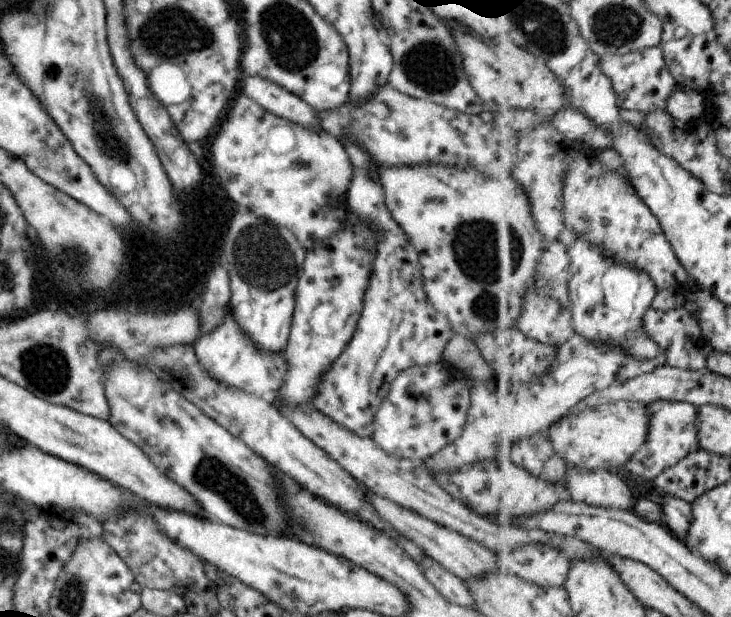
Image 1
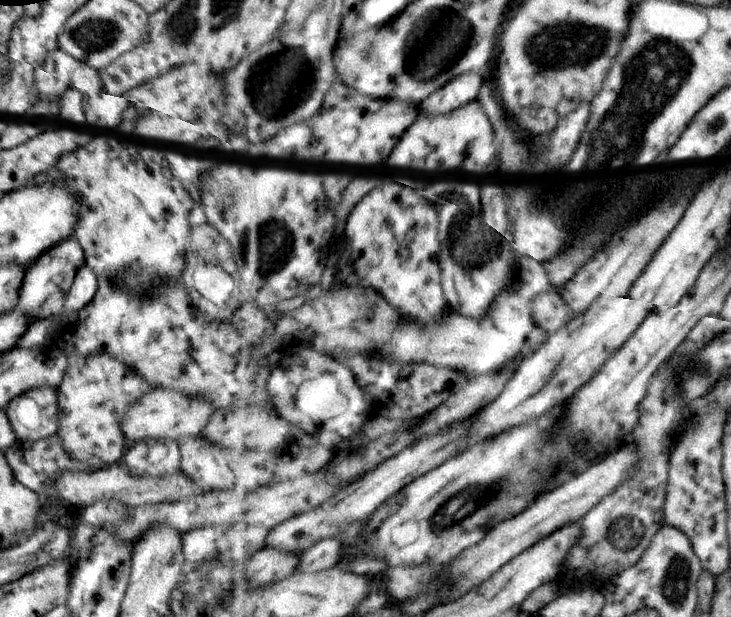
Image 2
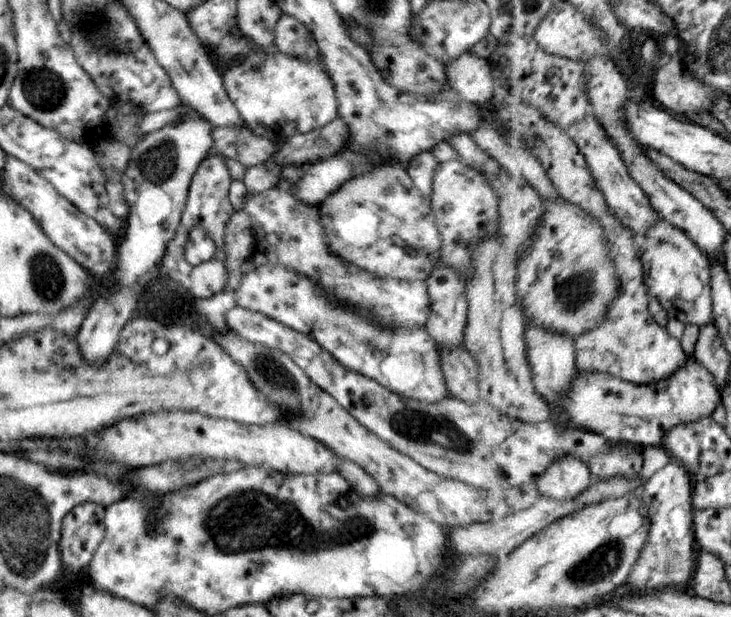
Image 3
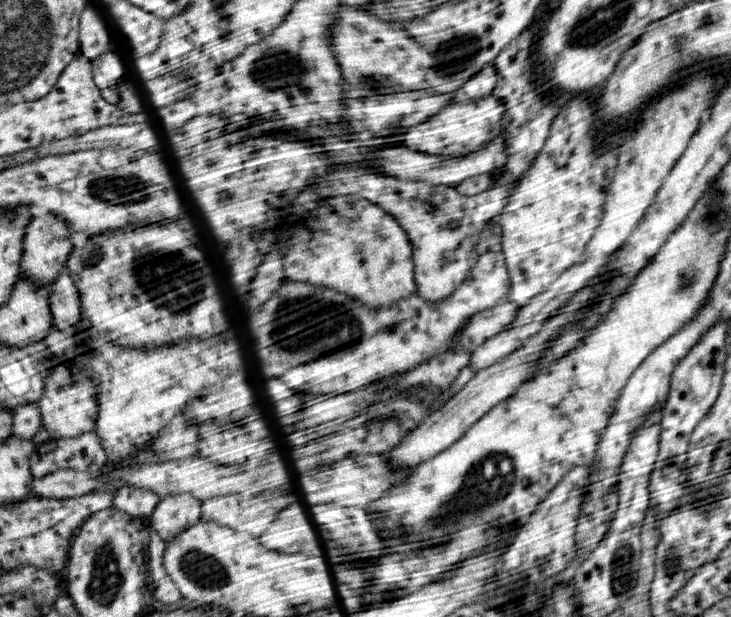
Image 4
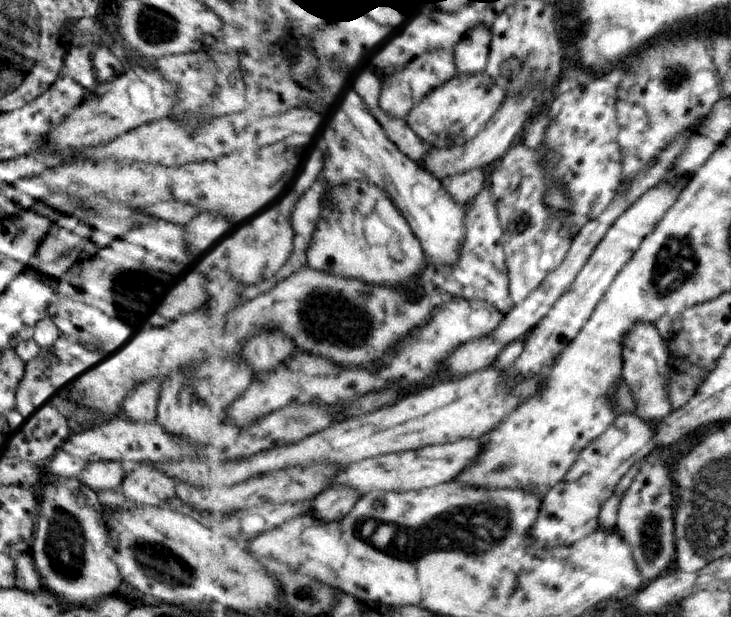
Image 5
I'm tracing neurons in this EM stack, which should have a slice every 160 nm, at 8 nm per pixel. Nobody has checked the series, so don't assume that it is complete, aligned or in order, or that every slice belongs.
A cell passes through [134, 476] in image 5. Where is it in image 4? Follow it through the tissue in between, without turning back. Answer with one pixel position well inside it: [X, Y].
[176, 513]

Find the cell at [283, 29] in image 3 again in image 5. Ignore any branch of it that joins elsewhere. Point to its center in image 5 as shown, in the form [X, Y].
[405, 89]

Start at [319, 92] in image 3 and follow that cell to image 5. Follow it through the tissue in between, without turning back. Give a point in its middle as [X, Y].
[462, 109]

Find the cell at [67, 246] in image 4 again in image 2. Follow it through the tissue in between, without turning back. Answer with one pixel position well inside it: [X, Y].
[45, 285]

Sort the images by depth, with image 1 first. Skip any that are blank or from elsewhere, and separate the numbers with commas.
1, 2, 4, 5, 3

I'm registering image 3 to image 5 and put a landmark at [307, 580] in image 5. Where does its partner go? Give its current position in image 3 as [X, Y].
[408, 594]

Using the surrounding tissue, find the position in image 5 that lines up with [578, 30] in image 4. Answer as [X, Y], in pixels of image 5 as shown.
[574, 26]

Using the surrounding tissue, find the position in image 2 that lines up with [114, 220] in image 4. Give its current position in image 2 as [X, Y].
[128, 232]

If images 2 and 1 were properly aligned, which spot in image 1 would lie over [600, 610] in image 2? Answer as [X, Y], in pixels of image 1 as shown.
[146, 602]

